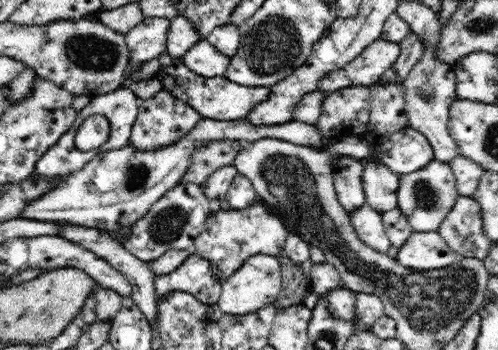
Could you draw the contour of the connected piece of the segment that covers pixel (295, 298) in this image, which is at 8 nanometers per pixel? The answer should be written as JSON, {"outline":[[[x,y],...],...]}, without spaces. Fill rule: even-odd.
{"outline":[[[279,255],[278,260],[281,264],[282,288],[273,304],[279,310],[301,304],[303,293],[309,290],[309,280],[305,279],[301,268],[287,259],[287,256]]]}

